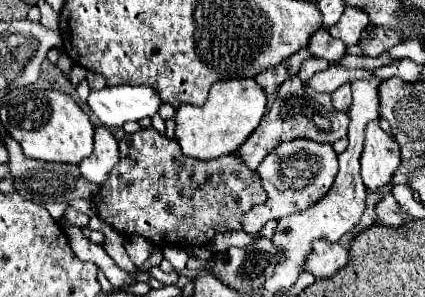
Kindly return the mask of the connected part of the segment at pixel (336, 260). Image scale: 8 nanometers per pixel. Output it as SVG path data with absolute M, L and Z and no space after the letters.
M312 243L312 251L308 253L308 261L304 263L304 271L314 275L316 279L328 279L332 273L342 269L348 263L348 251L338 243Z

